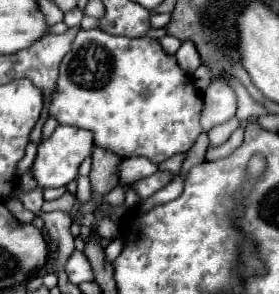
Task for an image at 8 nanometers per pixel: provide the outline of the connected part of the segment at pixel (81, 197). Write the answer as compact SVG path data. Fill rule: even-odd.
M77 177L77 183L79 183L79 187L77 187L77 201L79 203L87 203L87 201L91 201L91 183L89 183L89 179L87 177Z

